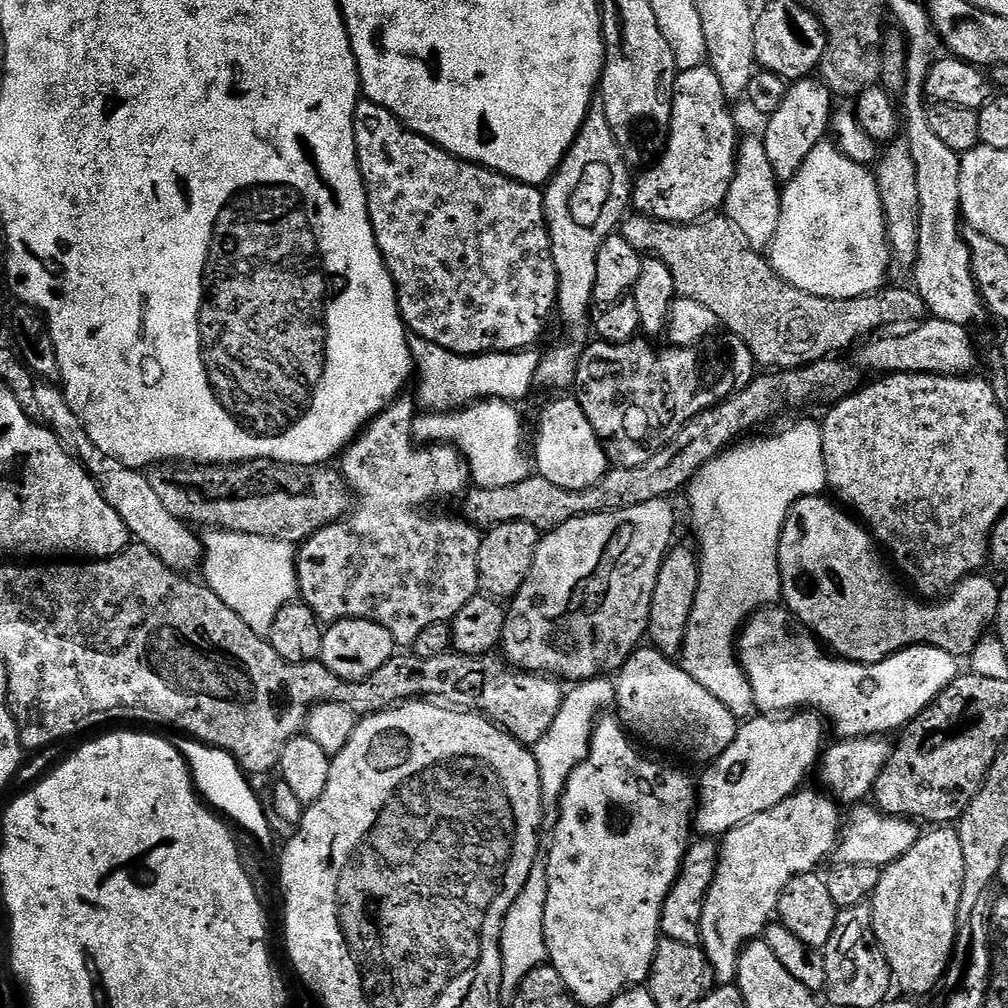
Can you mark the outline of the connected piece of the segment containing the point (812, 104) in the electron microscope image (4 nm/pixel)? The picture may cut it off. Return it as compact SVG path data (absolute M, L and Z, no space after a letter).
M816 78L797 80L787 89L781 106L770 116L769 124L762 131L766 158L770 158L770 166L774 166L777 181L787 182L795 178L802 162L810 158L810 150L825 143L834 115L832 100L834 94L828 85Z

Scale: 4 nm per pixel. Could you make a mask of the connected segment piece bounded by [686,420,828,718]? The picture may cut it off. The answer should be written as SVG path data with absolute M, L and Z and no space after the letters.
M804 420L801 424L796 424L793 428L788 428L785 432L780 432L777 436L764 436L761 440L752 440L749 444L744 444L745 442L737 443L735 446L729 447L727 450L720 453L719 456L716 456L711 460L706 466L702 466L702 470L696 473L696 477L690 481L686 486L686 493L688 492L688 508L692 511L692 532L696 535L695 543L698 545L698 555L700 557L700 585L698 586L698 594L694 598L694 610L690 614L690 622L688 623L688 639L686 641L686 652L687 655L697 656L698 659L704 660L704 672L697 671L695 673L695 678L700 684L706 686L706 690L710 690L710 694L714 694L714 698L718 698L718 702L722 702L722 706L726 706L737 716L737 718L748 718L756 712L756 703L754 702L754 694L752 693L752 687L750 682L746 678L744 673L744 667L740 664L740 658L737 652L738 648L738 637L740 635L740 629L744 627L744 623L748 621L748 617L754 612L759 612L761 608L766 608L772 605L775 605L777 601L781 599L782 589L780 586L780 535L784 529L784 523L788 517L788 511L792 508L794 502L798 502L802 498L807 496L818 496L821 495L828 488L828 475L826 474L826 462L824 461L824 451L822 450L822 434L820 433L821 425L819 423L811 424L810 421Z

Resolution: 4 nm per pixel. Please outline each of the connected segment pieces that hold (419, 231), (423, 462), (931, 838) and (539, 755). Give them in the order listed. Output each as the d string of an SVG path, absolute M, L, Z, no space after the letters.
M367 98L361 99L354 110L354 142L356 143L356 160L360 163L360 173L368 195L368 217L376 235L376 245L380 247L380 253L384 256L384 262L388 265L388 273L391 274L396 287L396 301L400 307L400 317L404 319L408 331L417 332L427 341L442 346L445 350L453 351L454 354L464 356L531 349L548 324L547 316L556 312L556 295L558 294L558 270L554 266L548 223L544 217L543 191L537 185L512 180L500 172L483 168L481 164L459 160L425 136L411 132L394 113Z
M401 394L382 411L376 415L363 432L344 449L338 460L338 468L342 473L344 481L354 493L354 507L347 516L342 517L338 523L326 526L318 530L303 544L299 545L296 554L296 586L298 596L303 603L308 605L318 621L325 625L335 624L338 620L369 620L386 630L394 638L394 642L404 650L411 649L422 630L428 626L434 626L435 623L449 623L456 617L458 610L470 602L480 592L480 579L478 578L478 550L482 539L481 529L474 524L469 524L467 520L456 516L431 516L426 509L431 506L435 500L448 500L451 496L457 498L463 497L470 488L470 473L468 471L468 462L455 446L443 442L432 442L428 448L419 448L412 439L412 423L415 422L418 415L417 401L408 394Z
M948 826L925 831L915 846L906 850L906 854L902 854L902 858L898 858L881 871L880 881L870 901L872 929L876 935L876 943L880 946L880 953L884 955L888 968L892 971L895 987L901 988L905 997L921 998L920 996L926 995L927 992L934 991L939 986L948 964L950 968L958 939L958 925L961 923L958 918L958 906L962 898L963 877L960 833Z
M597 678L573 683L564 693L558 718L554 718L554 726L550 726L550 730L546 730L546 734L534 746L540 775L540 799L545 805L555 805L559 801L564 793L564 783L570 778L576 765L588 757L592 729L595 728L598 717L613 707L616 689L606 681L607 679Z

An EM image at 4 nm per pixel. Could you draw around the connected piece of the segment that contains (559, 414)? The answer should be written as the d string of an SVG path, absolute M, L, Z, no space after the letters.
M568 394L552 399L556 400L550 401L541 410L540 425L536 428L535 471L554 482L554 486L562 486L566 490L586 490L586 486L594 486L594 482L608 472L608 453L594 434L594 426L586 422L586 414L582 414L582 406L576 399Z

